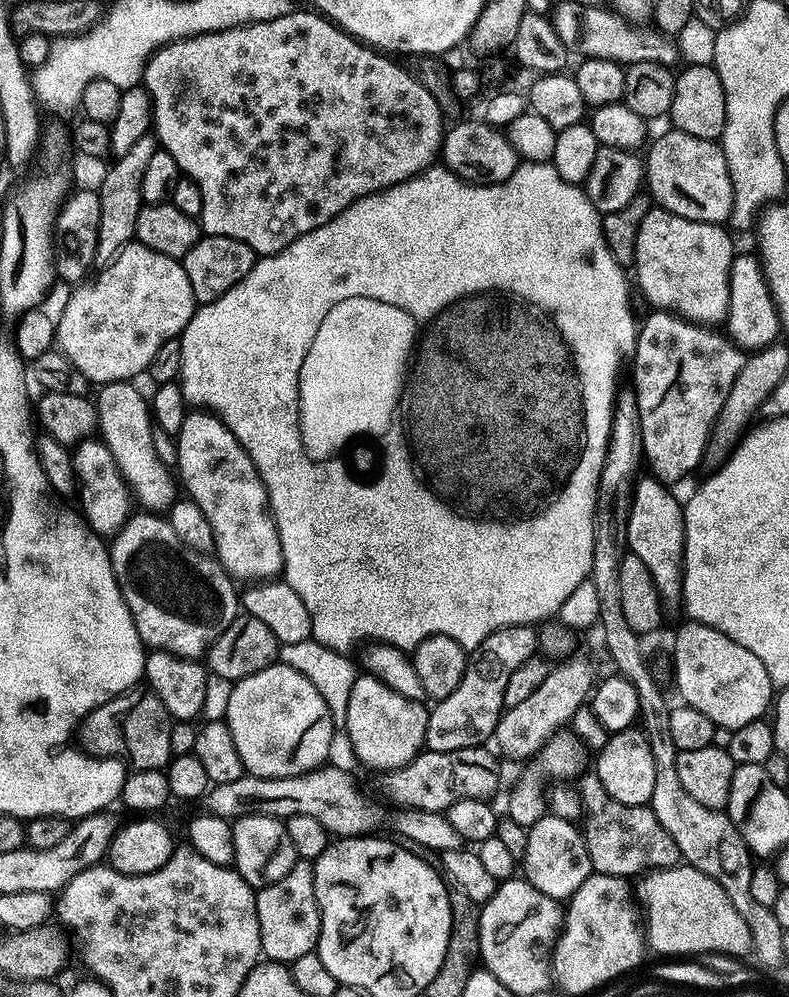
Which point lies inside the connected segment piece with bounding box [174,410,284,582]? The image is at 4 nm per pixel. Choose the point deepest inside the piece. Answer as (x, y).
(220, 477)

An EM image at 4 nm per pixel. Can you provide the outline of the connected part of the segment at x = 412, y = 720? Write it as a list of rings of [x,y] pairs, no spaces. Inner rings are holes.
[[[357,675],[354,690],[350,690],[346,722],[342,725],[343,731],[348,731],[353,754],[366,767],[381,768],[384,774],[403,768],[425,747],[429,709],[424,706],[419,700],[396,693],[373,676]]]

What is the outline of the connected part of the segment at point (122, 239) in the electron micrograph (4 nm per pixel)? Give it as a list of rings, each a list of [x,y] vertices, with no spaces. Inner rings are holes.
[[[149,134],[138,138],[126,154],[119,157],[116,165],[100,180],[98,191],[102,214],[98,218],[98,246],[96,247],[97,261],[107,262],[127,244],[133,243],[136,234],[138,214],[144,204],[142,198],[142,174],[146,174],[146,162],[150,162],[150,154],[158,150],[155,135]]]

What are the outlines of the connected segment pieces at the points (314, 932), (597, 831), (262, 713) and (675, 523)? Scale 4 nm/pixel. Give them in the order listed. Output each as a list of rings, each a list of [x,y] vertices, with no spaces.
[[[297,859],[286,878],[278,878],[278,882],[256,892],[260,950],[269,961],[291,965],[302,954],[316,951],[320,940],[320,907],[314,886],[315,873],[313,861]]]
[[[595,774],[585,775],[579,781],[578,788],[587,812],[586,839],[593,873],[633,878],[632,876],[636,875],[639,877],[645,870],[674,868],[681,863],[678,842],[674,842],[674,838],[666,834],[662,822],[658,822],[651,807],[643,804],[638,806],[619,804],[601,788],[600,779]]]
[[[279,662],[233,683],[226,723],[234,738],[234,746],[238,746],[238,758],[242,758],[245,773],[263,780],[290,778],[312,772],[327,761],[324,759],[332,748],[334,725],[322,694],[318,694],[318,690],[314,690],[313,684],[307,678],[302,678],[298,670],[290,670],[290,666]]]
[[[655,478],[637,479],[628,519],[629,553],[642,558],[660,596],[661,605],[679,605],[684,599],[684,509],[665,485]]]

